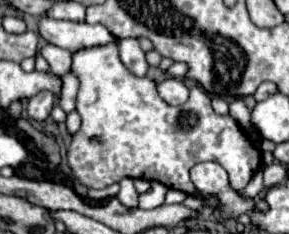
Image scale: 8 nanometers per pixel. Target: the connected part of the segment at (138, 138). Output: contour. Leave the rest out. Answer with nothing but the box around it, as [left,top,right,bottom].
[67,44,263,194]

